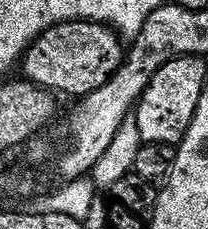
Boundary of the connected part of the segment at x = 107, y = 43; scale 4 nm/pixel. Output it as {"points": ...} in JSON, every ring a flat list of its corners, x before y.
{"points":[[60,21,44,29,28,44,18,62,18,69,24,72,21,73,23,80,79,99,102,87,102,83,114,75,126,52,125,46,120,44,122,38,111,25,103,25,100,21]]}

